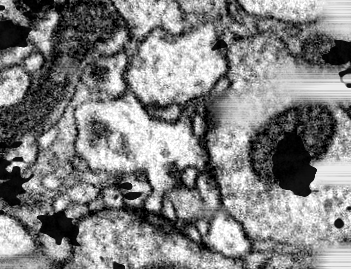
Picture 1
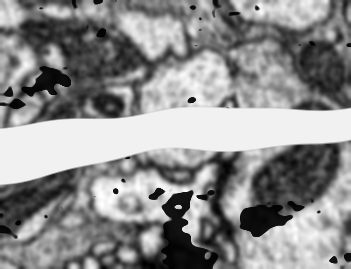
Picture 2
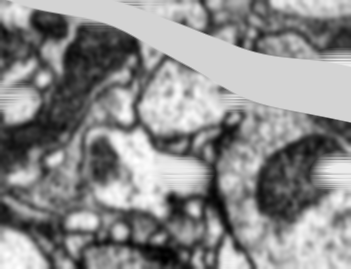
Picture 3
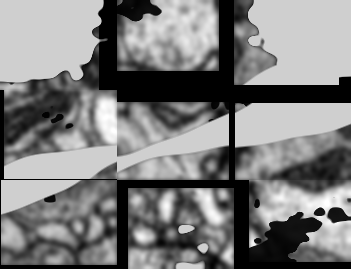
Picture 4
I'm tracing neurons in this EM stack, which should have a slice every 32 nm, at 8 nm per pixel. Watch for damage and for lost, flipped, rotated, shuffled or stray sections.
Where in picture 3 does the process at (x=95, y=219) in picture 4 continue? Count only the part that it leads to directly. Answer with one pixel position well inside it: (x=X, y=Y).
(x=74, y=244)

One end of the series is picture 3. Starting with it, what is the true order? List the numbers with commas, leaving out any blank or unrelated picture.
3, 1, 2, 4

